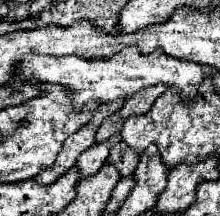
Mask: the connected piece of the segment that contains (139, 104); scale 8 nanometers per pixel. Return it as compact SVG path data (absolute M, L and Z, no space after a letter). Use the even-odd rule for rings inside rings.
M157 85L157 87L151 87L151 89L145 89L145 91L137 93L135 97L129 97L129 99L125 101L125 105L121 107L119 117L121 117L121 119L127 119L127 117L131 117L131 115L145 115L145 113L149 113L151 105L155 103L155 99L157 99L161 93L165 93L165 89L167 89L167 85Z

